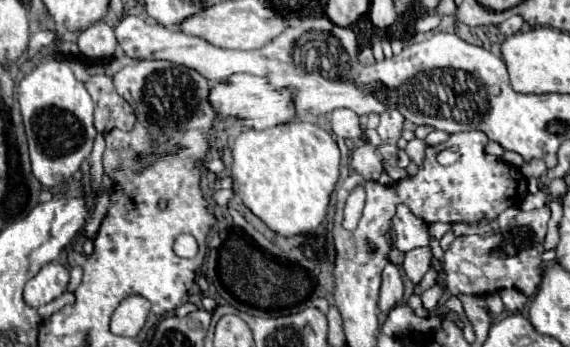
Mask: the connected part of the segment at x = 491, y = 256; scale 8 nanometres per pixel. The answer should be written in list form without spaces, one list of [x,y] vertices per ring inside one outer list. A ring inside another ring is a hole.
[[[549,206],[531,212],[521,210],[509,222],[509,226],[501,230],[491,230],[483,236],[457,236],[449,250],[443,254],[443,260],[439,262],[439,278],[441,282],[445,282],[447,292],[455,296],[487,296],[503,288],[515,288],[525,296],[535,294],[541,282],[539,262],[543,254],[543,240],[547,234],[549,216]]]

